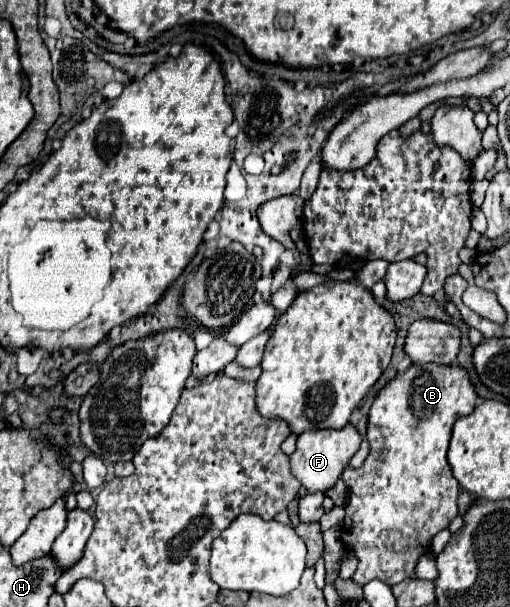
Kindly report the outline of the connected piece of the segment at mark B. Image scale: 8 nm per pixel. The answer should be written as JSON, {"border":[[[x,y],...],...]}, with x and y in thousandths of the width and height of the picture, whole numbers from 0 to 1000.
{"border":[[[857,598],[798,605],[794,614],[775,618],[739,647],[724,674],[720,697],[720,727],[727,743],[704,773],[676,773],[669,783],[684,806],[669,891],[704,918],[704,931],[692,947],[704,964],[724,960],[727,954],[755,957],[759,964],[778,964],[798,951],[814,951],[814,928],[822,914],[837,908],[849,881],[865,871],[876,871],[884,855],[896,852],[900,792],[888,786],[876,763],[876,736],[888,697],[896,687],[920,684],[931,671],[931,661],[935,647],[920,611],[908,605]]]}

